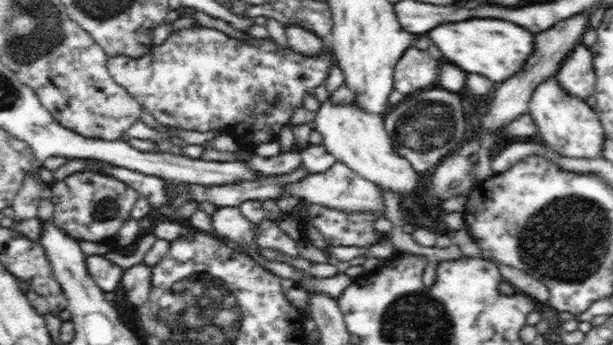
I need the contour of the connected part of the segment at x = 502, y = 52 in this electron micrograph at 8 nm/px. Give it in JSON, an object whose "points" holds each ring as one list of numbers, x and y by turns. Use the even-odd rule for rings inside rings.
{"points":[[473,17,469,20,441,22,429,30,433,40,443,55,443,61,451,63,467,73,479,73,491,81,500,83,513,76,532,54,535,34,525,28,505,20]]}

